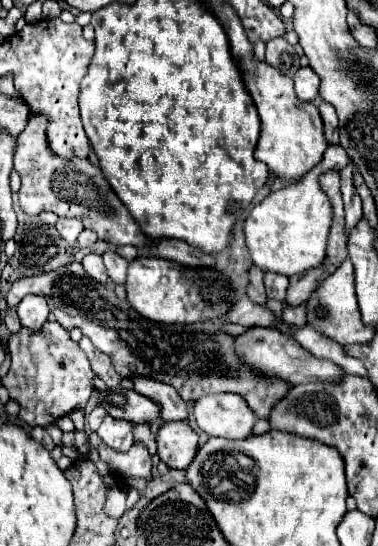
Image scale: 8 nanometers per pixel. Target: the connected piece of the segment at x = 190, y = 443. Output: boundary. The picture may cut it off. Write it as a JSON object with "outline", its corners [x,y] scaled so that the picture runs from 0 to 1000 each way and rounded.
{"outline":[[[437,773],[415,788],[415,832],[447,857],[489,861],[511,842],[526,799],[495,773]]]}

